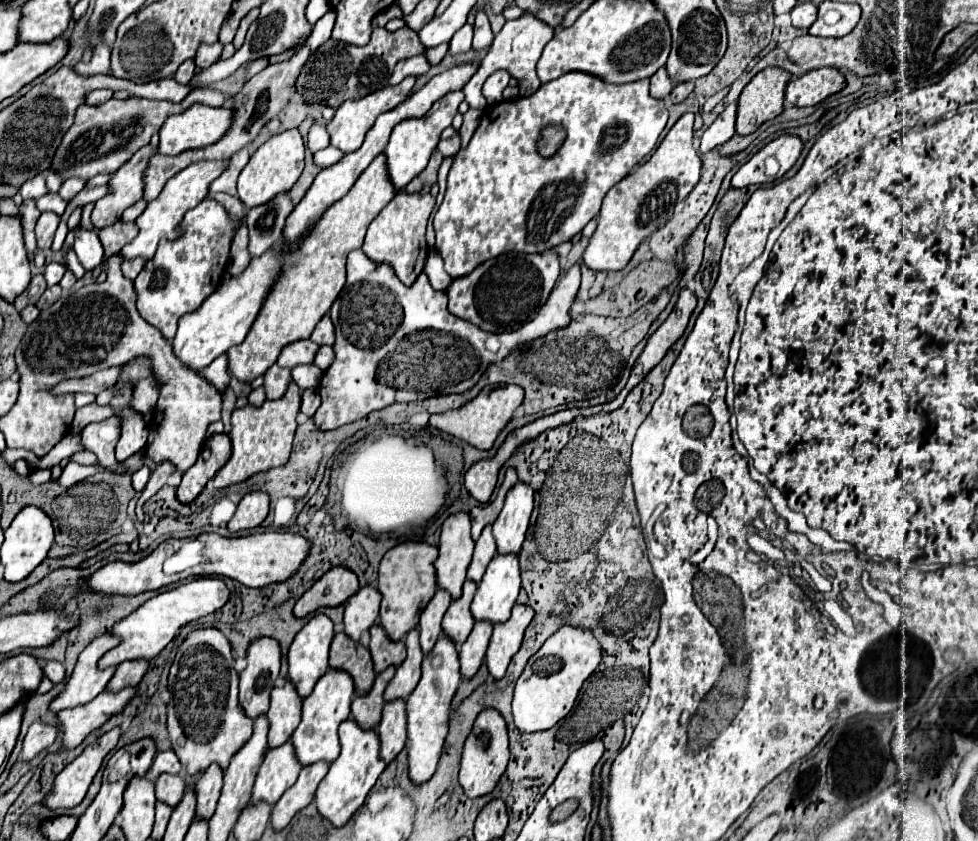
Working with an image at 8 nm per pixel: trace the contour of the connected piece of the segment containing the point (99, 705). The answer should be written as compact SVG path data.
M124 688L114 694L102 692L88 704L70 710L60 710L58 712L60 738L62 738L60 750L74 750L92 730L102 726L112 714L122 712L122 708L128 704L134 692L136 688Z

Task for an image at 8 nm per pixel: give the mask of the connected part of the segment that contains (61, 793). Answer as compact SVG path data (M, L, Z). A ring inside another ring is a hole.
M116 726L102 734L94 744L86 746L86 750L56 776L52 796L44 804L48 808L74 808L80 804L92 784L92 778L100 770L104 756L118 744L120 734L122 730Z

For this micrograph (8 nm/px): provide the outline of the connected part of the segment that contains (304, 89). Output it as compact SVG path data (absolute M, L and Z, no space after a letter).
M406 26L400 28L398 32L390 32L386 28L374 28L370 42L362 48L328 40L316 52L310 54L310 58L296 82L298 94L302 94L302 98L308 104L320 102L320 104L338 108L348 98L362 98L370 92L376 92L378 88L388 86L388 78L390 78L396 62L416 56L416 54L424 54L424 52L426 52L426 48L420 42L418 32L414 32L412 28L406 28Z

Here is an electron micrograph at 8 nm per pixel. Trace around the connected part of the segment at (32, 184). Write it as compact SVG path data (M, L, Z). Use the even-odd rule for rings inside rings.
M40 172L38 176L34 176L34 180L26 180L26 184L22 184L20 188L20 194L22 198L40 198L44 196L48 190L46 190L46 184L44 184L44 174Z

